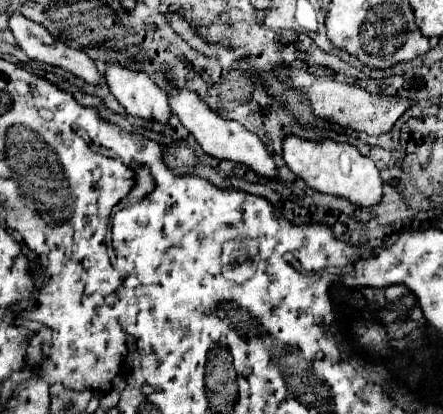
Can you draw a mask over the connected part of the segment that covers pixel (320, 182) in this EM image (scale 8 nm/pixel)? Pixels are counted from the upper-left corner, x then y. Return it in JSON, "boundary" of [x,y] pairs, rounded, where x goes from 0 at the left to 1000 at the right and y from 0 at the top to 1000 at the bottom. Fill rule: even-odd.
{"boundary":[[[648,329],[639,338],[639,386],[702,459],[725,469],[747,469],[788,483],[801,498],[851,498],[865,478],[865,435],[837,382],[810,372],[792,348],[770,348],[752,338],[698,343],[670,329]]]}

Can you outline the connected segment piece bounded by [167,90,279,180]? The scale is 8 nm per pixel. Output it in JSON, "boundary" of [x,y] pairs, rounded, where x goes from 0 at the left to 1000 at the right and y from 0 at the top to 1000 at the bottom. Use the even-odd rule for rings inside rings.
{"boundary":[[[400,217],[400,222],[386,222],[377,232],[386,246],[386,266],[404,280],[409,300],[440,329],[440,338],[449,343],[449,353],[458,357],[463,372],[494,382],[494,386],[521,386],[535,396],[553,396],[562,411],[571,411],[580,425],[594,425],[594,430],[621,435],[630,425],[612,372],[598,362],[594,343],[571,319],[553,314],[530,290],[494,285],[490,275],[481,275],[481,266],[467,251],[458,251],[458,242],[449,242],[445,227],[436,227],[427,217],[413,217],[413,222]]]}

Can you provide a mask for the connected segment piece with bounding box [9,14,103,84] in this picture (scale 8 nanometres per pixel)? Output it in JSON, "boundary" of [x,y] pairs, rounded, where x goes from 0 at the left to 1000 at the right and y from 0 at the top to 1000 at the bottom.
{"boundary":[[[29,34],[20,48],[20,68],[29,87],[38,92],[47,121],[70,145],[129,159],[129,164],[147,164],[151,174],[192,193],[196,203],[233,198],[233,184],[219,169],[214,150],[187,121],[156,116],[138,97],[124,97],[97,63],[79,58],[74,48],[47,34]]]}

